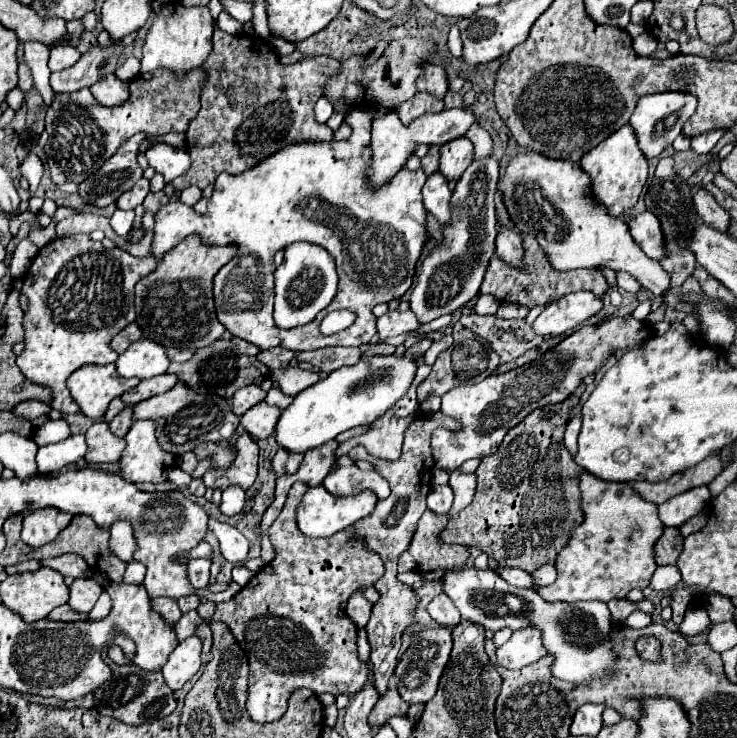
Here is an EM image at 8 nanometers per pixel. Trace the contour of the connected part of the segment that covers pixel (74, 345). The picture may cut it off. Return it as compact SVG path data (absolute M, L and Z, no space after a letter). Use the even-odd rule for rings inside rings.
M86 234L56 238L48 246L40 248L40 252L36 254L36 258L28 268L28 274L24 276L24 294L30 300L30 308L24 314L24 322L22 322L26 348L16 358L16 364L26 376L26 380L52 390L50 406L54 410L78 414L78 406L72 402L66 388L66 380L74 370L86 364L110 364L118 358L118 354L112 348L108 348L108 344L112 336L116 336L122 328L134 322L136 314L130 296L134 292L136 282L148 276L150 272L154 272L154 268L156 268L156 260L152 256L134 258L118 248L106 250L100 242L92 242Z

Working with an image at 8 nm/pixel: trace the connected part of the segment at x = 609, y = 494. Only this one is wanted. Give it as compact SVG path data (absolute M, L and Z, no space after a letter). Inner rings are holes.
M580 472L580 504L584 512L584 520L580 526L576 526L570 534L568 544L560 550L556 558L556 570L558 578L550 586L538 588L536 592L546 602L566 602L574 604L578 600L600 600L610 602L614 598L624 598L632 588L644 590L650 584L650 578L656 570L654 562L654 544L664 532L664 524L658 518L656 504L650 504L642 500L630 484L614 484L594 478L588 472Z

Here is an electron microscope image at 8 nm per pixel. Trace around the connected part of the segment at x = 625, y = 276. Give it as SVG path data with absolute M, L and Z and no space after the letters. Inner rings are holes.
M616 272L616 282L618 282L618 288L622 288L626 292L632 292L632 294L642 292L642 286L628 272Z

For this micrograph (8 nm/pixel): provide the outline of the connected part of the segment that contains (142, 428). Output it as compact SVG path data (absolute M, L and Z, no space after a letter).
M138 420L124 440L126 448L118 460L120 476L132 484L166 482L168 472L176 468L178 460L156 444L156 424L152 420Z

